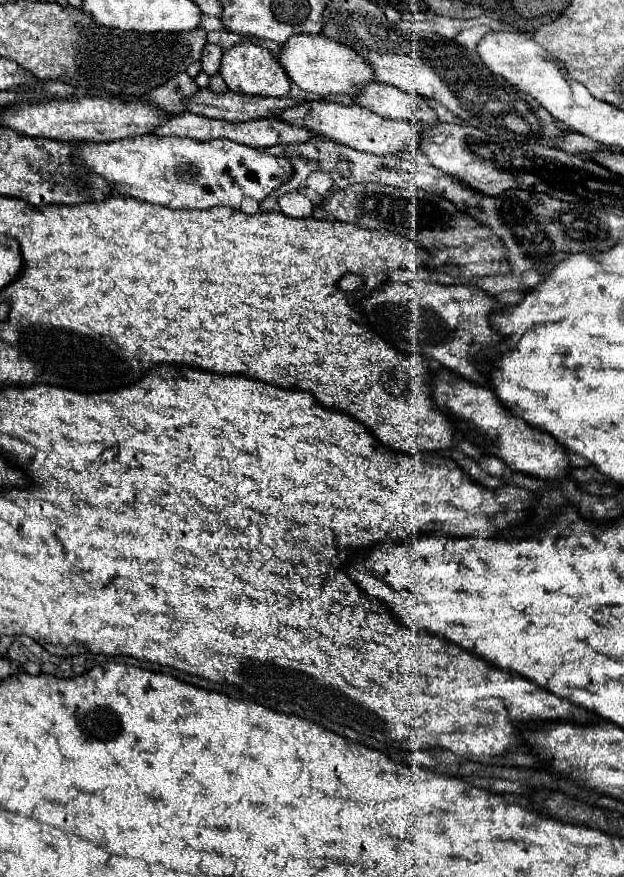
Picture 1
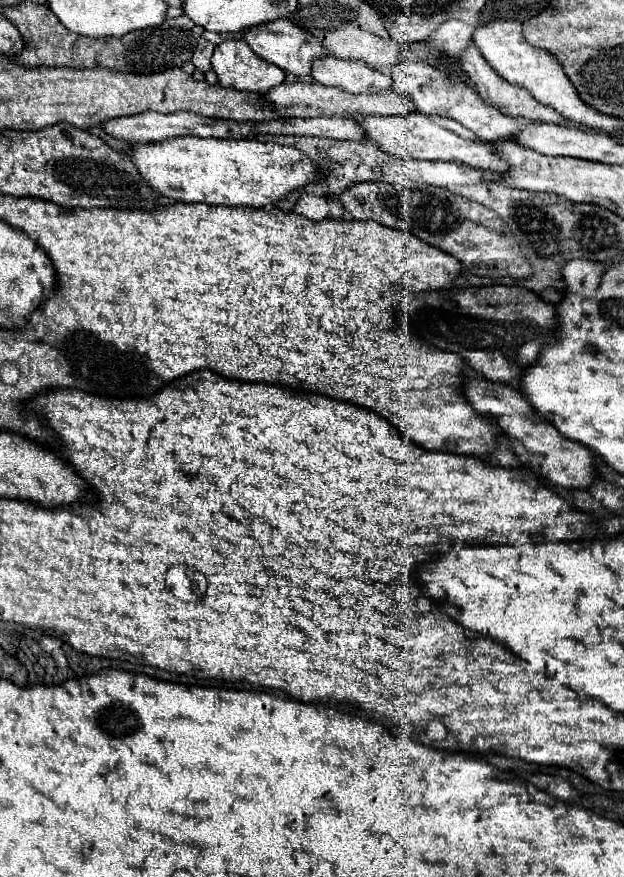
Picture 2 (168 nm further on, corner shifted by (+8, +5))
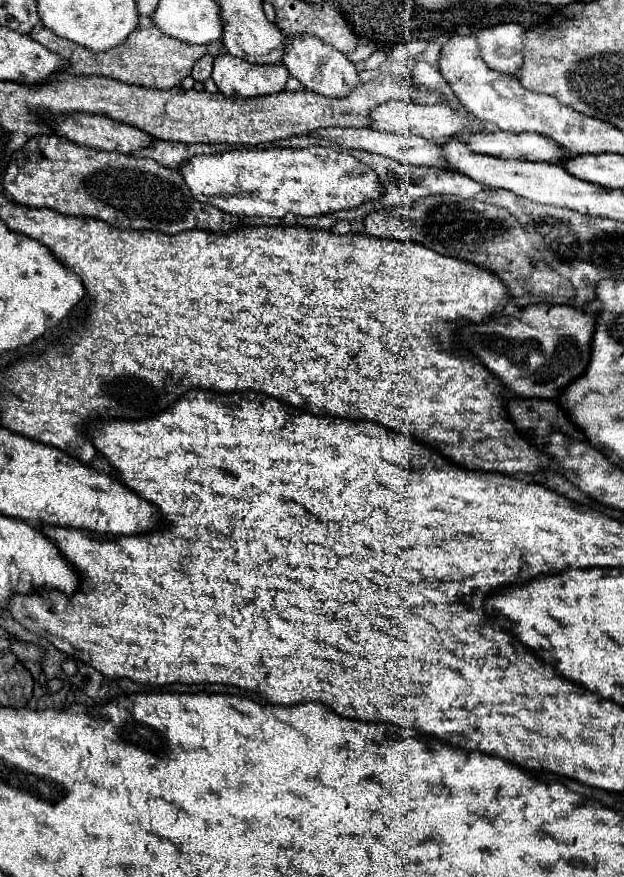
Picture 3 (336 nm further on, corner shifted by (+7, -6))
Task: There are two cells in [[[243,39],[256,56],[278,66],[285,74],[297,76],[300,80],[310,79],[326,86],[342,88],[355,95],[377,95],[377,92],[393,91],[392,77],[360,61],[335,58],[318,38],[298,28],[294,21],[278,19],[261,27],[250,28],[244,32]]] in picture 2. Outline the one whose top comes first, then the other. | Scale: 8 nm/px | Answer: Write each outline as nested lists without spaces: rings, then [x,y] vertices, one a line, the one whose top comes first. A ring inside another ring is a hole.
[[[278,19],[273,23],[263,24],[261,27],[250,28],[249,31],[244,32],[243,39],[256,56],[278,66],[285,74],[297,76],[300,80],[310,79],[315,60],[333,55],[318,38],[298,28],[294,21],[287,19]]]
[[[334,55],[315,60],[310,80],[342,88],[355,95],[377,95],[377,92],[393,91],[392,77],[360,61],[335,58]]]

